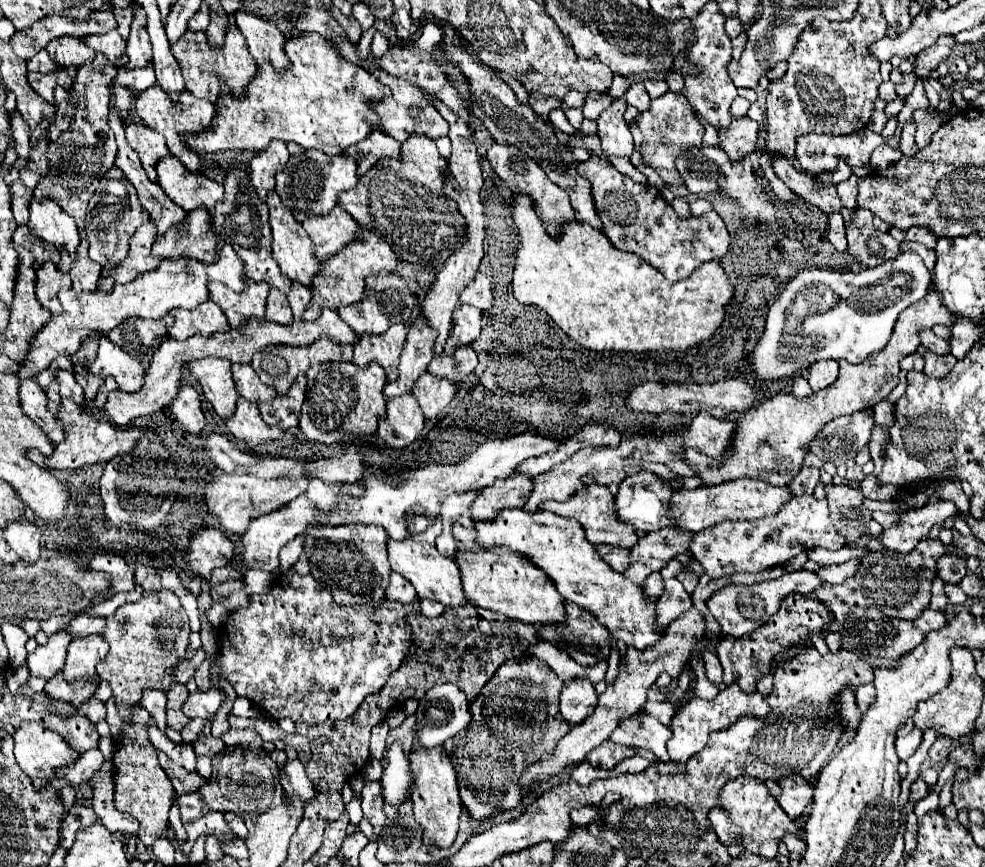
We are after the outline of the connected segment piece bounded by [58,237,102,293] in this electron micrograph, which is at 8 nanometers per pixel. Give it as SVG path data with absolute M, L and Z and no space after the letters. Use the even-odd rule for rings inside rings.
M86 237L80 239L80 245L78 245L74 257L70 257L70 253L66 253L64 249L60 251L60 255L62 255L62 259L60 259L58 267L72 277L72 289L76 293L94 291L98 287L102 267L88 257L88 239Z

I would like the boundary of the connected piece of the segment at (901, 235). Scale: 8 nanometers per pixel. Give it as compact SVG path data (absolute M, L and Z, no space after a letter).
M894 227L894 229L890 231L890 235L892 235L898 243L902 243L902 241L916 241L916 243L922 243L922 245L926 245L926 247L930 247L930 249L934 249L936 239L938 239L930 227L910 227L908 231L900 231L900 229Z

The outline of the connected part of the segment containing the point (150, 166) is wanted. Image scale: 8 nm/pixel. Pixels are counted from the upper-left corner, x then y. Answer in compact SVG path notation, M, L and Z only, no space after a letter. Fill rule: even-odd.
M128 123L126 125L126 139L130 143L132 149L138 151L142 167L146 169L150 181L156 181L156 163L160 161L160 157L168 157L170 149L166 149L166 141L164 137L140 123Z

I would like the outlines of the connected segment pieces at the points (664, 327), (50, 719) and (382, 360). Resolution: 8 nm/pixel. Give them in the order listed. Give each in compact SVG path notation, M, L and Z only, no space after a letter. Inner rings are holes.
M524 193L516 195L514 231L518 233L512 279L516 300L528 307L544 309L544 313L548 313L556 325L562 325L562 329L566 329L574 341L598 351L681 351L694 347L710 339L720 327L724 309L732 299L732 287L718 261L708 261L684 281L670 285L668 279L642 257L614 249L602 231L592 229L586 223L572 219L556 227L554 233L560 235L552 237L534 209L534 201Z
M22 685L16 695L12 695L8 691L8 687L4 687L4 691L2 691L2 705L4 703L12 709L12 721L36 721L42 727L58 733L78 753L84 753L88 749L96 749L98 747L98 733L96 733L94 723L86 721L86 717L82 717L82 713L78 713L78 709L72 703L56 701L50 695L46 695L44 691L36 693L28 685Z
M404 323L390 325L390 329L382 335L364 333L358 339L358 345L354 345L354 363L358 367L366 367L368 363L376 361L384 367L388 381L394 381L398 377L398 357L402 353L402 345L406 341L408 327Z

